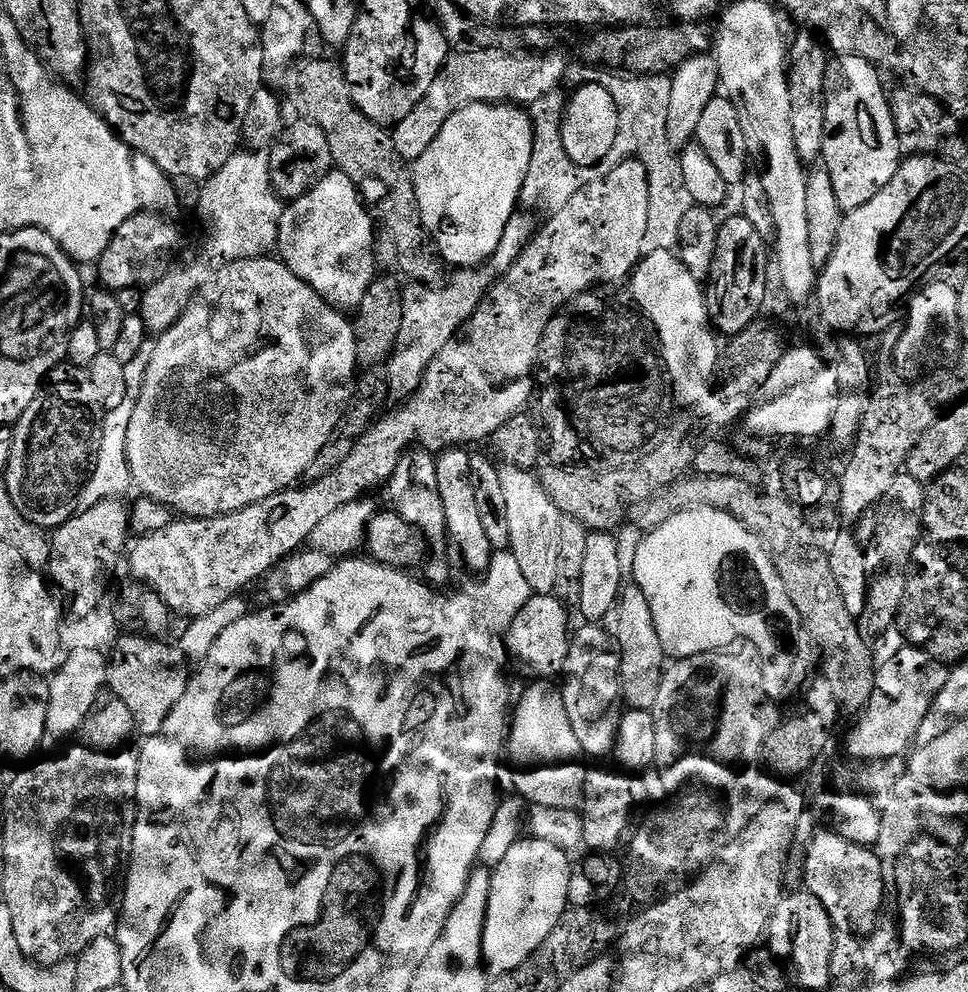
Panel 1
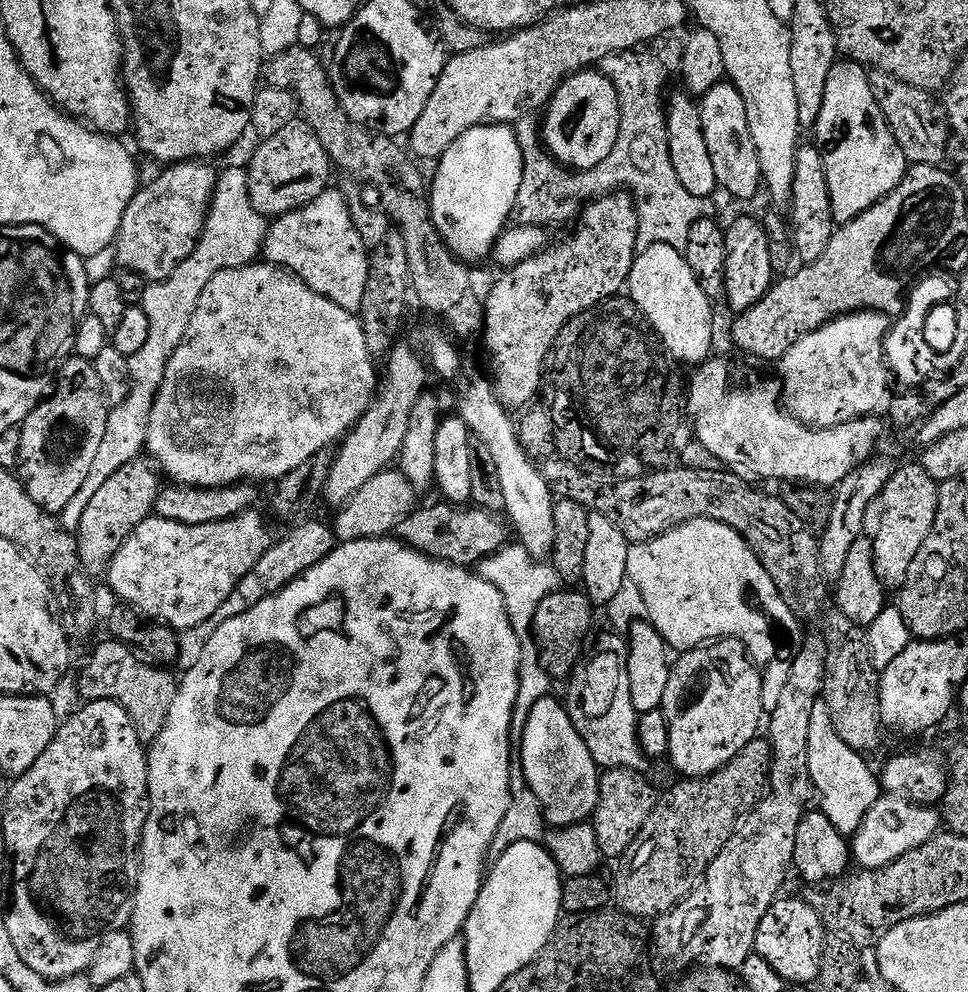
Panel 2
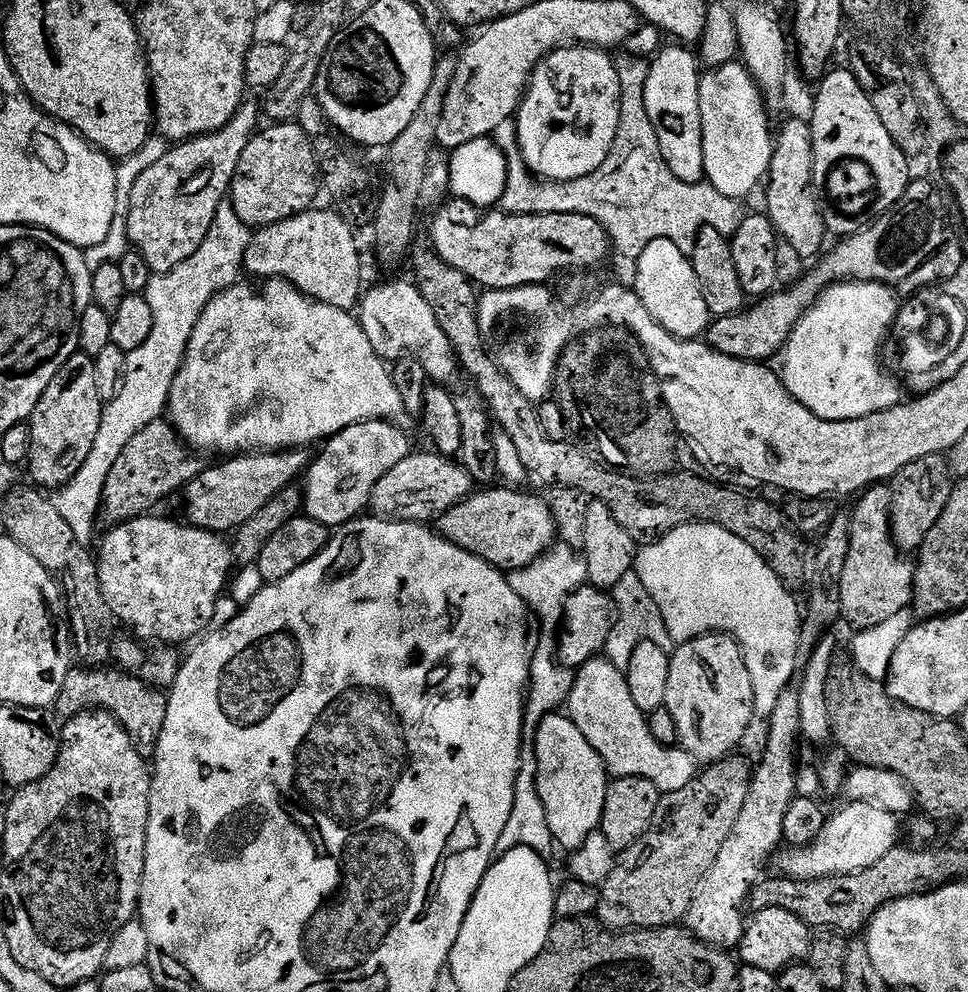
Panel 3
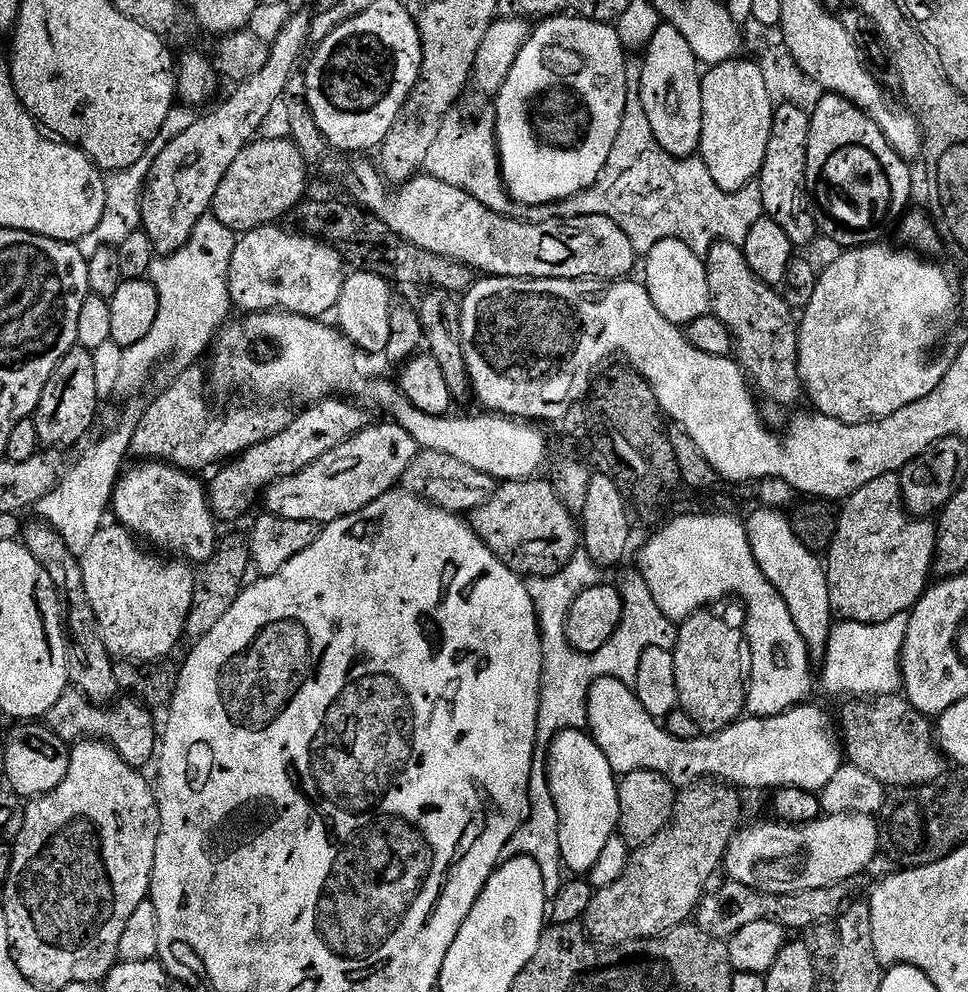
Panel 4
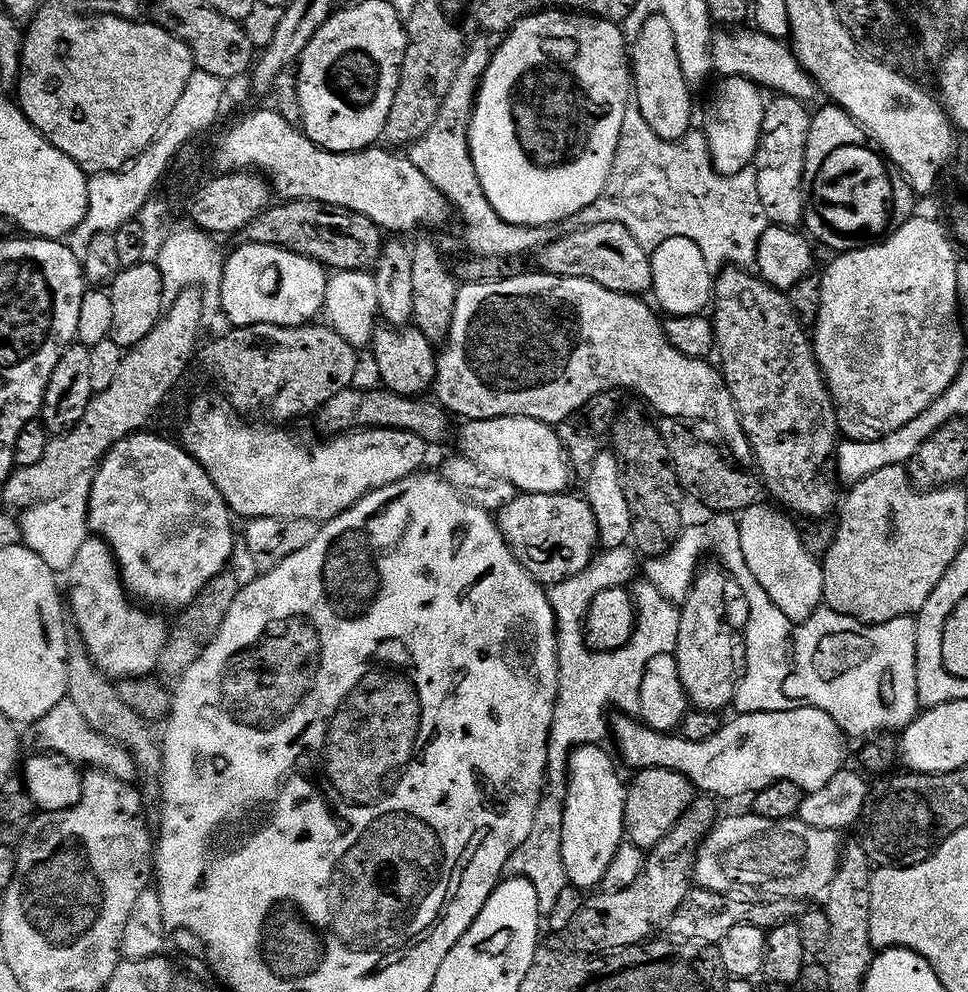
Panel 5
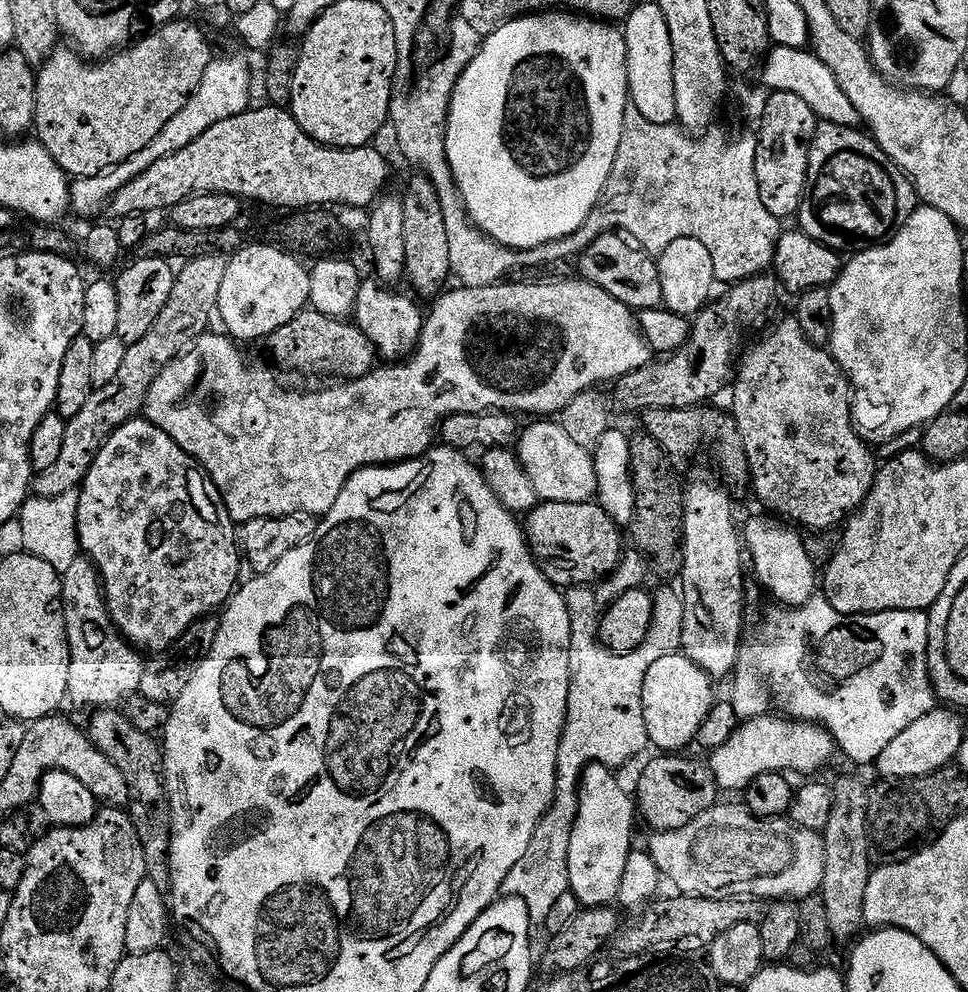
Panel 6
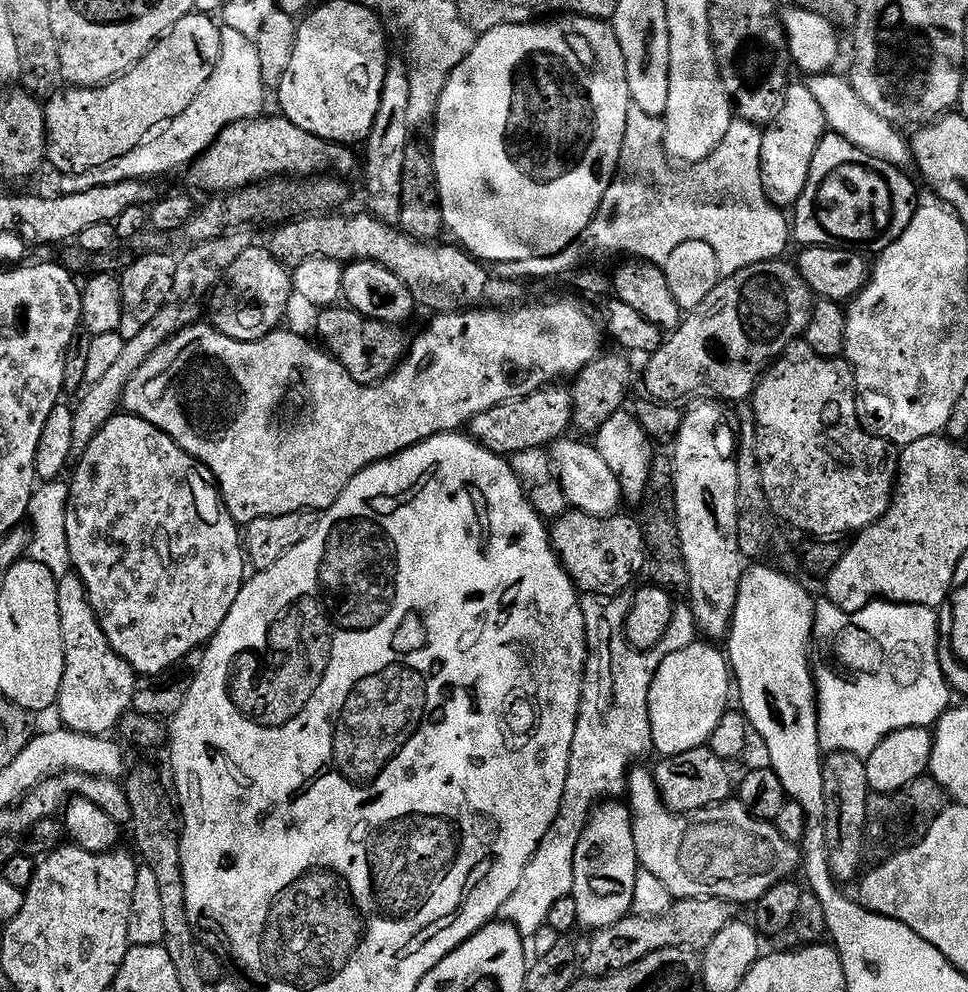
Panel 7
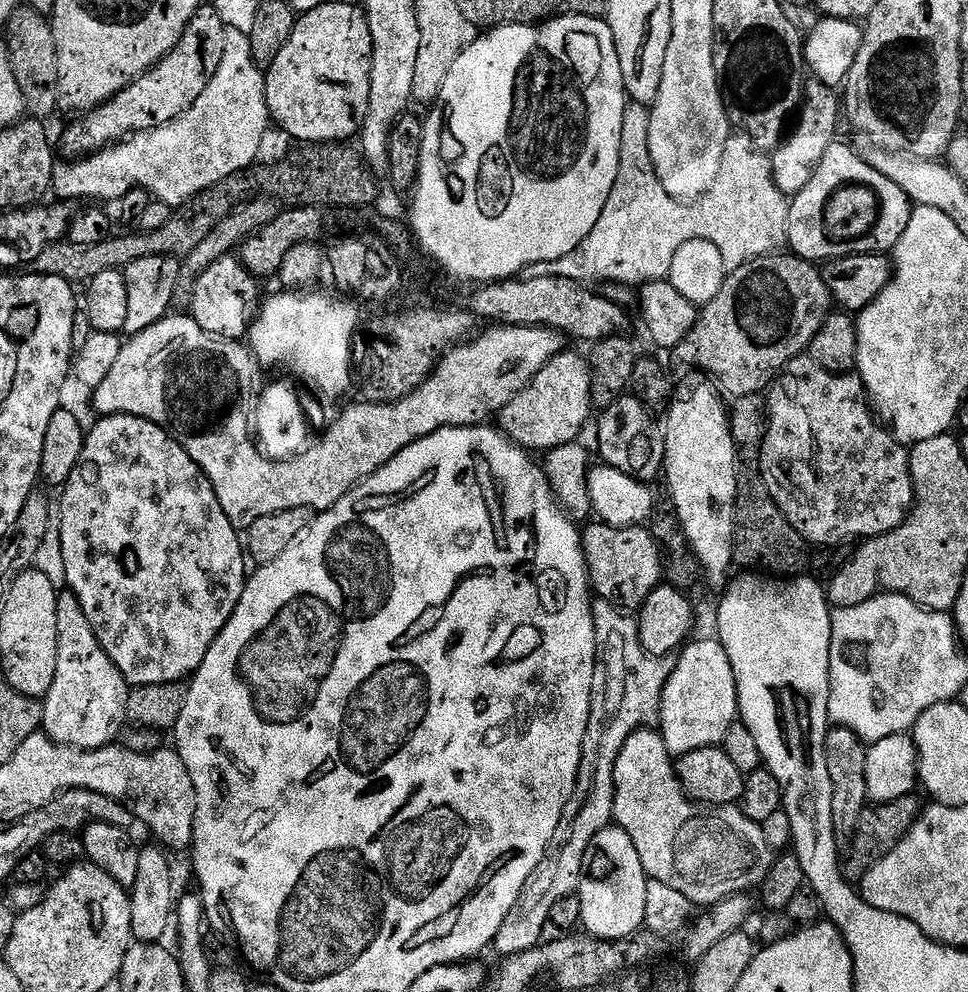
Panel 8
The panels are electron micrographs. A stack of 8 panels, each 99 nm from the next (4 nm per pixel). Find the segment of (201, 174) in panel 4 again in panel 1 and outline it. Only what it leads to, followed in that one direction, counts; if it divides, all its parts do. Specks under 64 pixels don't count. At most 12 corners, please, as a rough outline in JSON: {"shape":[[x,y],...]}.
{"shape":[[149,210],[126,218],[98,261],[115,293],[174,267],[180,228]]}

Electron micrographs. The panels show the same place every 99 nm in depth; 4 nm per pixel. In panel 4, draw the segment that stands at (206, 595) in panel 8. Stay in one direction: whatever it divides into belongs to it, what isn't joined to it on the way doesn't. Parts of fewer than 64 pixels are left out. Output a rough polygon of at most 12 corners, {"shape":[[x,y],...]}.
{"shape":[[173,464],[131,465],[111,515],[196,566],[216,553],[205,485]]}

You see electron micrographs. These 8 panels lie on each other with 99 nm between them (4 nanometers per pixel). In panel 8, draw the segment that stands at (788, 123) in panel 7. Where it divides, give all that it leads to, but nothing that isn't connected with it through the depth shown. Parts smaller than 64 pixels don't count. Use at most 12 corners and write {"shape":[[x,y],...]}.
{"shape":[[804,85],[796,129],[770,156],[781,195],[797,196],[837,143],[841,97]]}

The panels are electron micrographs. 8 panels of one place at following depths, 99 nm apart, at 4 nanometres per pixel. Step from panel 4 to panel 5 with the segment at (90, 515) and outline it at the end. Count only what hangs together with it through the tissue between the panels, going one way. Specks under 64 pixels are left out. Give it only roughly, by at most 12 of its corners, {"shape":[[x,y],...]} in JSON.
{"shape":[[92,476],[19,513],[22,543],[66,574],[90,539]]}

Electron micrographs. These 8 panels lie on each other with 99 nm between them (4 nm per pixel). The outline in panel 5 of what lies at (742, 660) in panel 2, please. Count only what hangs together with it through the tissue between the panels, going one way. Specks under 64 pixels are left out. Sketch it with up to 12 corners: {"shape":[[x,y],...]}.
{"shape":[[697,575],[674,655],[691,707],[736,698],[729,577]]}

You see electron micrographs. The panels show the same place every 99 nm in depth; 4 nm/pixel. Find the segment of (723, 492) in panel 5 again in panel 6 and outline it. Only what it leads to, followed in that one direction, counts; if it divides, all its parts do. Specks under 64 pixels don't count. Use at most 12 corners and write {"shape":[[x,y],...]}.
{"shape":[[712,406],[651,408],[642,431],[677,466],[707,450],[729,489],[752,467],[736,419]]}

